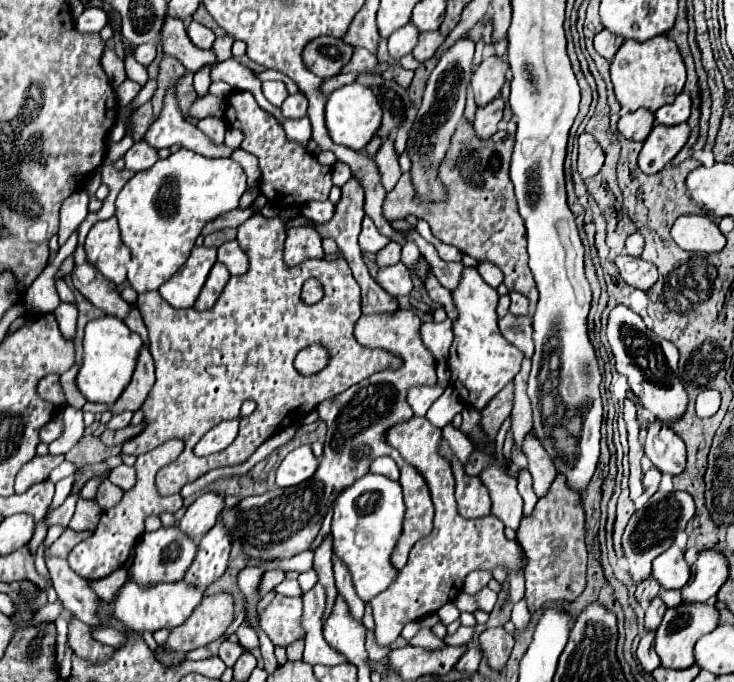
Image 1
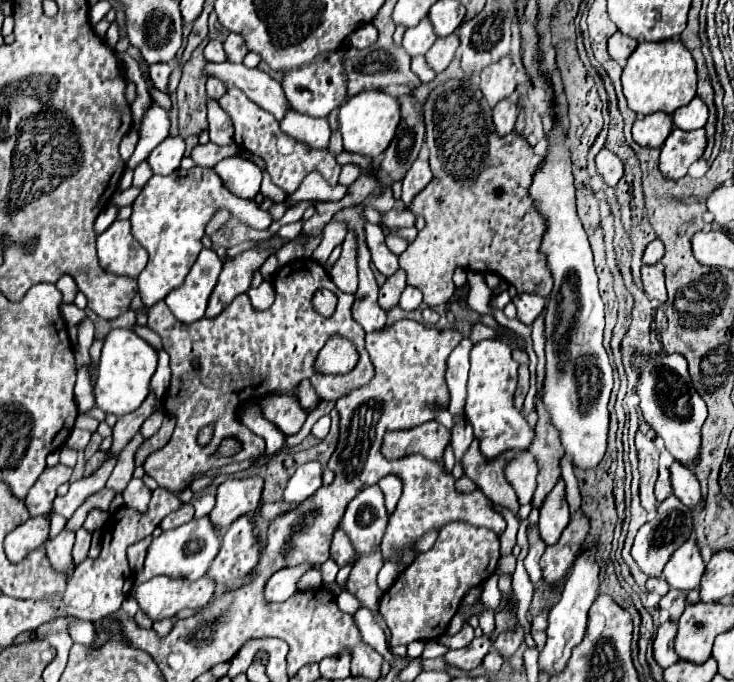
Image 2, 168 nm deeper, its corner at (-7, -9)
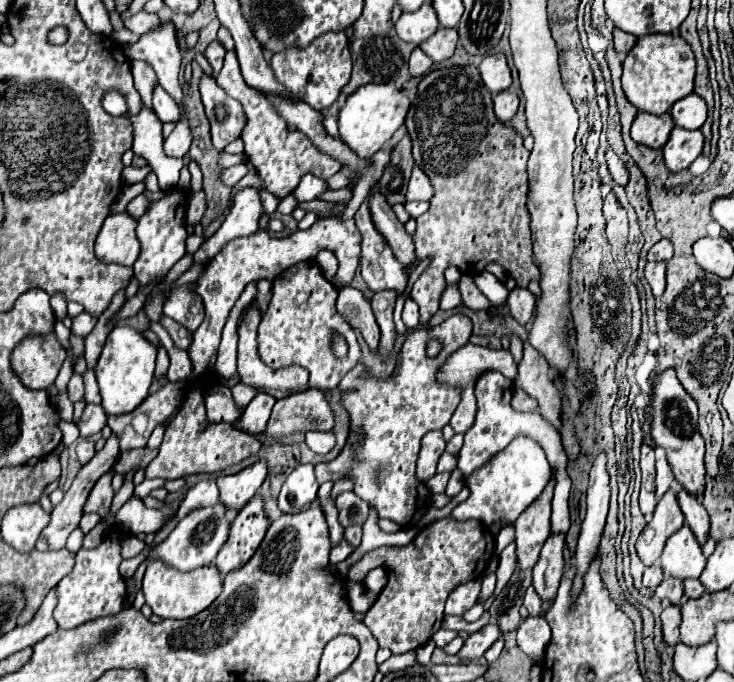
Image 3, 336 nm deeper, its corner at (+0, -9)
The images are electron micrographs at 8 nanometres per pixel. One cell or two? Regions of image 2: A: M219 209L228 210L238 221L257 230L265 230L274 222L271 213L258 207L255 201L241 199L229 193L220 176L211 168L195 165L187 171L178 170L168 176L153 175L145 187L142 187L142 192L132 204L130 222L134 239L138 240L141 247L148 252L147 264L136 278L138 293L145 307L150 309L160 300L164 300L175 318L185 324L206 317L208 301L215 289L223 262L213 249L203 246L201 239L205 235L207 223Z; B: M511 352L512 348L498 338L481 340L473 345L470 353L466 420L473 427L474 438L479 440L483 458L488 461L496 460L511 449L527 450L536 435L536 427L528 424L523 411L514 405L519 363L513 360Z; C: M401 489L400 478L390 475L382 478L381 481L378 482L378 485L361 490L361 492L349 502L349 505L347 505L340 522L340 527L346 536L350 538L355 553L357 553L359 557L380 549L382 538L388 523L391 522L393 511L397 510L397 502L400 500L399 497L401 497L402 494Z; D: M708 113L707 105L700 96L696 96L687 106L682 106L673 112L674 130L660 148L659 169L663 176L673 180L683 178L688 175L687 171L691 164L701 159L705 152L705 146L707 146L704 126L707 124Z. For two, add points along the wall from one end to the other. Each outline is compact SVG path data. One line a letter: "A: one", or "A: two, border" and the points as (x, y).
A: two, border (203, 246), (183, 281), (164, 299)
B: one
C: two, border (378, 484), (386, 513), (390, 518)
D: two, border (674, 127), (685, 130), (703, 128)

